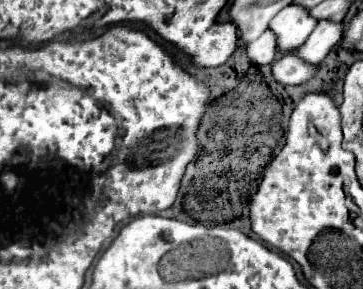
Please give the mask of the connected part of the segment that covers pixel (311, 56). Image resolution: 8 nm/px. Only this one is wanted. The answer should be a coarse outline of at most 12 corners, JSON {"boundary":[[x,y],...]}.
{"boundary":[[319,20],[297,50],[299,58],[319,64],[341,42],[343,24]]}

